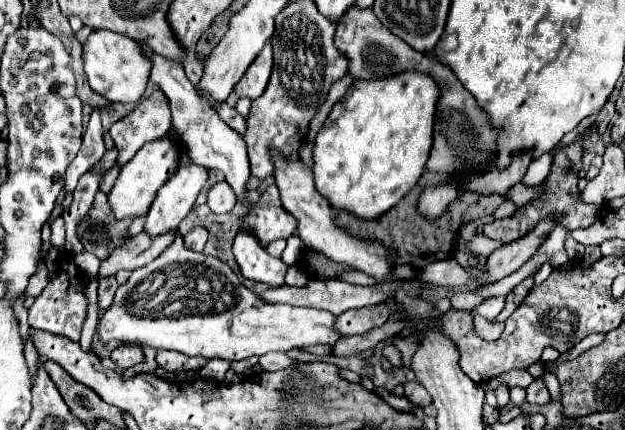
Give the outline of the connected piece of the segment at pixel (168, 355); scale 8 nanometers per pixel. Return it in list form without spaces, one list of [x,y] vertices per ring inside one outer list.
[[[157,351],[155,361],[157,361],[159,367],[163,367],[163,369],[177,371],[177,369],[183,369],[183,361],[185,361],[185,359],[183,359],[181,353],[175,353],[175,351]]]

